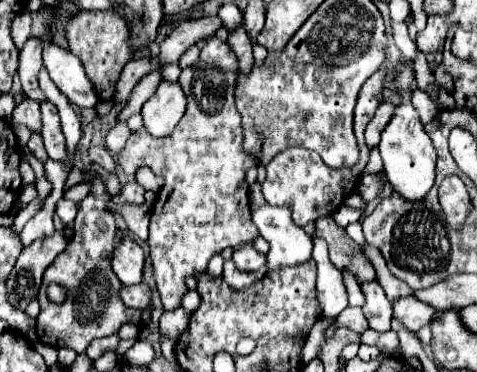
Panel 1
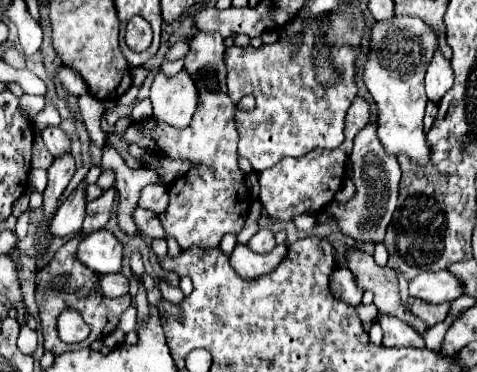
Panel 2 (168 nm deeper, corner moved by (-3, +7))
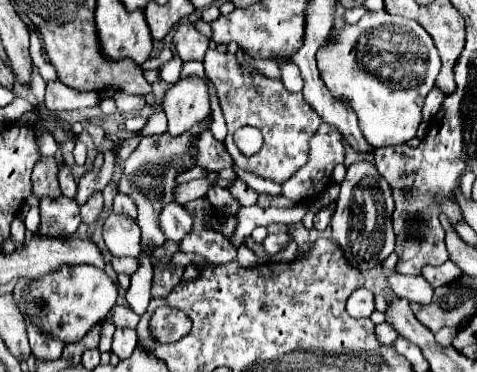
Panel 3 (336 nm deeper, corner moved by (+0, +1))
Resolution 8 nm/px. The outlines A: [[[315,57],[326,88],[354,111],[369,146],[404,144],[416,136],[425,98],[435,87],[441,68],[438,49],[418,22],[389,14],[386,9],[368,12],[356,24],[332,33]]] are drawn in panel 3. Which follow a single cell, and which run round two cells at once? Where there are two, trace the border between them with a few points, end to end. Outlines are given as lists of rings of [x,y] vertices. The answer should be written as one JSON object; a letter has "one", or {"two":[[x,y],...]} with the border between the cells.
{"A":"one"}

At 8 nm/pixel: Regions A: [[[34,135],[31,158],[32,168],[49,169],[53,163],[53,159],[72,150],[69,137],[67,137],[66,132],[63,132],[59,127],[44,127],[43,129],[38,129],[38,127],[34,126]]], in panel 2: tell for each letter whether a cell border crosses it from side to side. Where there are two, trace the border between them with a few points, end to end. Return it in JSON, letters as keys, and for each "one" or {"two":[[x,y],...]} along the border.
{"A":{"two":[[35,136],[38,135],[42,139],[46,150],[54,158]]}}

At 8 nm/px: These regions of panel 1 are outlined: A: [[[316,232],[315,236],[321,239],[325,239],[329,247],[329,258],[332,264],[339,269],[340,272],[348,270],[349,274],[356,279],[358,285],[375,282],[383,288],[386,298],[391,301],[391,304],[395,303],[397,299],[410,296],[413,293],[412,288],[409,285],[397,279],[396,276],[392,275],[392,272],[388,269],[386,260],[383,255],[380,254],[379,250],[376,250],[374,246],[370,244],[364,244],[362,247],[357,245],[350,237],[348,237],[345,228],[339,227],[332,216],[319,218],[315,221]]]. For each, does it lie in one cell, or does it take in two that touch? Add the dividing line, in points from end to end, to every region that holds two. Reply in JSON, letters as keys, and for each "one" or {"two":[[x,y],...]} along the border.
{"A":{"two":[[361,247],[370,259],[376,274],[376,280]]}}

